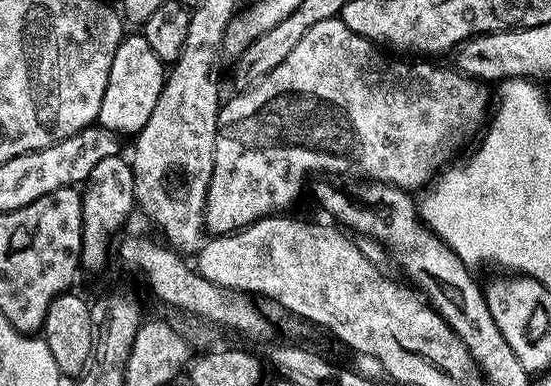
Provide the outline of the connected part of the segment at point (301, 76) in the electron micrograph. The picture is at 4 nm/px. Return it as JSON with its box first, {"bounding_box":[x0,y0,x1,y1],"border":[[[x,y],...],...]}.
{"bounding_box":[203,16,489,235],"border":[[[324,16],[321,23],[313,23],[309,27],[309,31],[305,31],[305,35],[301,35],[301,43],[297,43],[297,47],[293,47],[293,51],[289,51],[285,55],[285,59],[281,59],[281,63],[277,63],[267,75],[255,82],[254,85],[234,94],[235,161],[219,161],[219,163],[213,161],[213,175],[209,183],[207,202],[203,212],[203,224],[206,232],[211,235],[235,233],[237,230],[259,221],[262,217],[279,215],[290,210],[287,208],[302,195],[303,191],[305,193],[305,182],[312,175],[344,173],[345,176],[357,177],[356,179],[384,181],[385,184],[395,185],[406,191],[418,190],[452,156],[450,153],[454,151],[458,141],[463,141],[466,137],[471,136],[474,138],[480,132],[489,113],[487,93],[483,90],[486,88],[480,82],[460,73],[454,67],[442,69],[441,66],[434,65],[431,61],[434,60],[400,59],[398,56],[388,55],[375,42],[365,40],[361,35],[357,35],[357,31],[349,31],[349,27],[345,27],[345,23],[338,17]]]}

